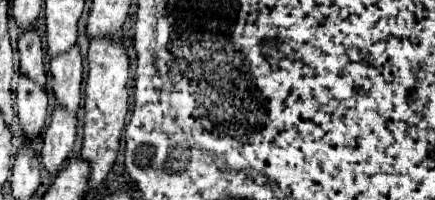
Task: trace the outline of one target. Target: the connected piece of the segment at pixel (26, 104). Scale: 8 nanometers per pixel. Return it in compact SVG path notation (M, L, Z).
M20 76L16 88L16 106L18 106L18 120L24 130L26 142L32 142L42 134L46 122L46 112L48 112L46 90L34 84L32 80Z

